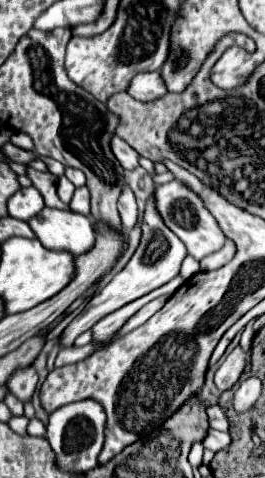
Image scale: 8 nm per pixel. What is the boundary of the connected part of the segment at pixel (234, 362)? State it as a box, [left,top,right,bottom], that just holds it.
[215,348,245,390]

